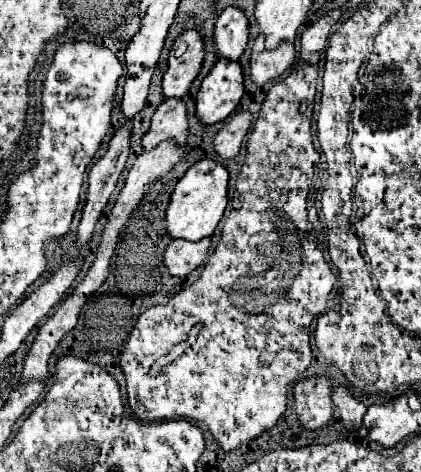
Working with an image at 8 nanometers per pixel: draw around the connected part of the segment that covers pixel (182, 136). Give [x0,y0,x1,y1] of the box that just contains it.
[141,99,187,151]

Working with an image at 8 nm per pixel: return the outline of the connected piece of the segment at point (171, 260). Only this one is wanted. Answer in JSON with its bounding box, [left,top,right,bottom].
[163,237,211,277]

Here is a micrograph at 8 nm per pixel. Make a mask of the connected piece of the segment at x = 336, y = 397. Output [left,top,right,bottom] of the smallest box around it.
[333,387,367,431]

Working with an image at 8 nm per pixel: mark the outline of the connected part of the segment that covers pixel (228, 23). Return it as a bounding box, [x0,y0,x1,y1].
[213,7,249,61]

